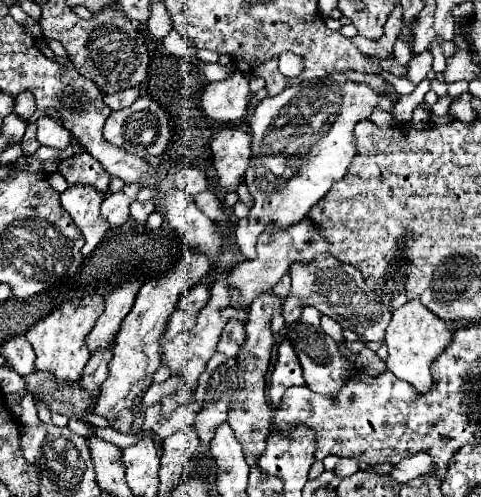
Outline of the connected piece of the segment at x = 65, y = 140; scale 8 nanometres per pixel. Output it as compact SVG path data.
M45 115L37 119L37 139L41 145L47 145L51 149L65 149L71 143L71 133L63 129L59 121Z

